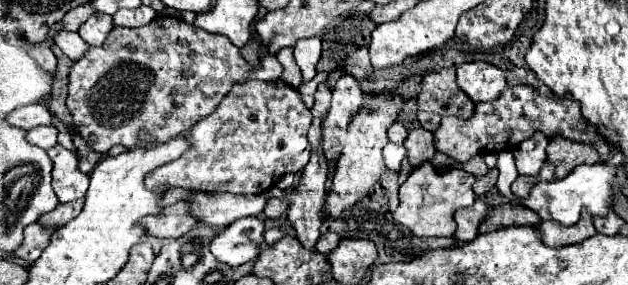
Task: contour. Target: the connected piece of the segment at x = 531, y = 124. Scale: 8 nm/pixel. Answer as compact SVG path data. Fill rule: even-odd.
M510 85L506 87L496 101L490 103L476 103L476 109L470 119L458 119L458 117L442 117L440 127L434 131L436 149L458 159L468 161L470 157L478 153L500 153L500 151L514 151L522 141L530 139L536 131L544 133L548 139L554 139L556 135L584 141L584 143L606 143L606 137L598 133L598 129L586 119L582 119L578 101L572 99L572 95L548 95L532 85Z

